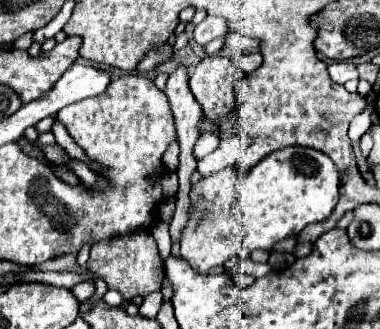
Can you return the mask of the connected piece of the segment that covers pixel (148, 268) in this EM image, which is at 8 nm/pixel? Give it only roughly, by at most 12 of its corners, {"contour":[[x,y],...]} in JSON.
{"contour":[[150,232],[100,242],[88,270],[126,300],[160,290]]}

